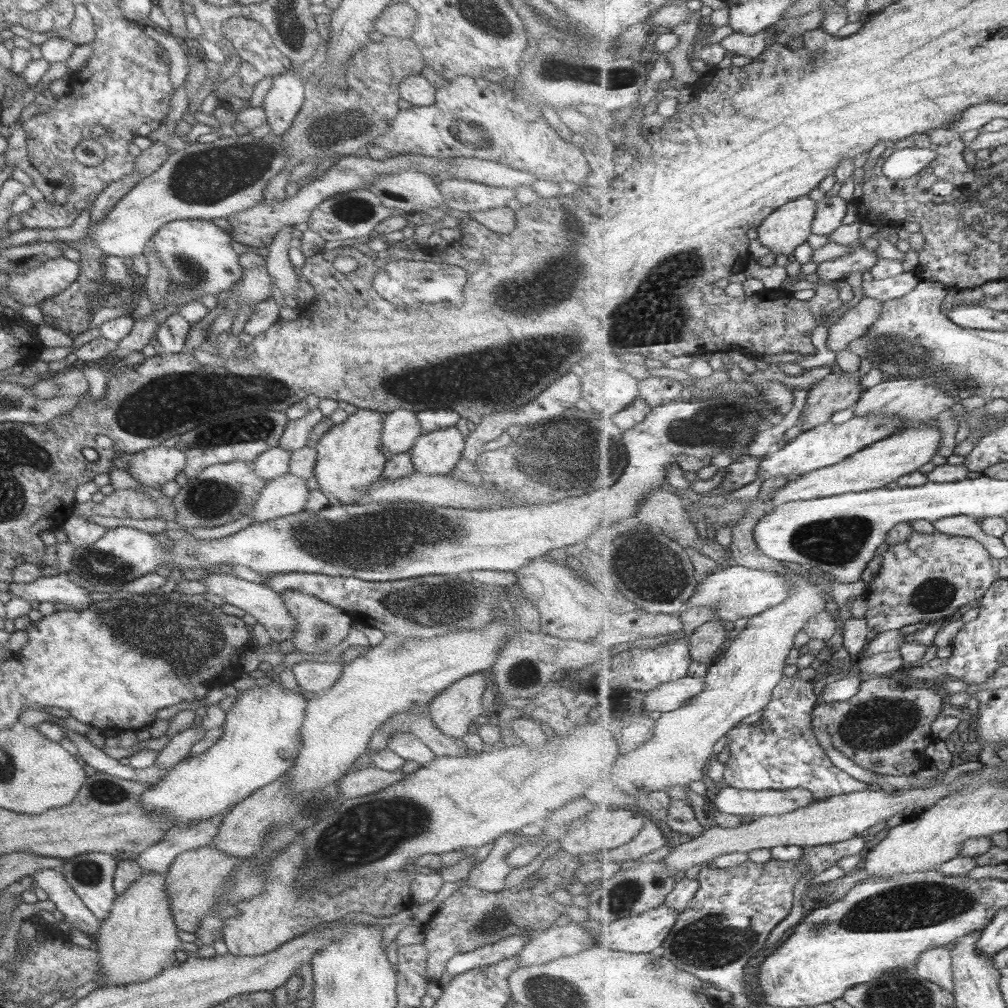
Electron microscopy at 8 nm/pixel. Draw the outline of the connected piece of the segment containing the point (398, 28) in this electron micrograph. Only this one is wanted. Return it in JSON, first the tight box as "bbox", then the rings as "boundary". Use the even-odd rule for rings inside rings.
{"bbox":[374,3,416,38],"boundary":[[[390,3],[375,19],[374,30],[383,36],[407,38],[412,33],[416,14],[405,3]]]}

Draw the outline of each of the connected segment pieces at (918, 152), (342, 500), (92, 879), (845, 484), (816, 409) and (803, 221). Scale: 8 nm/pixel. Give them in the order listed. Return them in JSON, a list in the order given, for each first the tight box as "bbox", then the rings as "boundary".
[{"bbox":[882,144,938,181],"boundary":[[[902,144],[902,149],[886,158],[882,173],[894,181],[908,180],[918,176],[938,156],[936,150]]]},{"bbox":[312,409,387,506],"boundary":[[[357,409],[343,423],[335,424],[315,443],[316,459],[312,476],[331,506],[363,501],[363,494],[382,474],[387,455],[381,449],[381,413]]]},{"bbox":[61,852,118,922],"boundary":[[[85,852],[68,858],[61,873],[82,904],[101,922],[116,898],[112,887],[118,857],[104,853]]]},{"bbox":[768,425,943,513],"boundary":[[[923,425],[923,428],[909,428],[905,432],[893,434],[873,446],[860,450],[852,457],[846,458],[839,464],[820,468],[812,473],[799,476],[788,482],[781,490],[770,496],[768,513],[776,506],[788,502],[813,500],[816,498],[829,498],[840,494],[860,493],[880,488],[896,482],[905,475],[915,473],[921,466],[929,464],[937,454],[943,440],[943,432],[939,428]]]},{"bbox":[798,373,865,432],"boundary":[[[857,373],[829,375],[808,389],[805,405],[799,415],[798,424],[803,432],[829,423],[831,416],[839,410],[856,406],[865,390],[861,390],[861,377]]]},{"bbox":[757,196,817,256],"boundary":[[[804,196],[781,206],[763,221],[757,238],[775,255],[792,256],[812,235],[817,203],[816,199]]]}]

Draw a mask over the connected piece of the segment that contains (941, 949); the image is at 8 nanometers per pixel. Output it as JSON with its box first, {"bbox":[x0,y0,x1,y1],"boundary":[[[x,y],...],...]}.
{"bbox":[914,946,955,993],"boundary":[[[938,946],[937,948],[927,950],[920,956],[920,960],[914,968],[914,973],[954,993],[955,981],[952,969],[952,948],[952,946]]]}

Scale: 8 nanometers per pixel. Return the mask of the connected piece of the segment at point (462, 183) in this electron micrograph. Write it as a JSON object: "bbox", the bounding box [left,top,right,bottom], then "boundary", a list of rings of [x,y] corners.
{"bbox":[437,178,515,213],"boundary":[[[447,178],[437,182],[437,186],[449,209],[466,213],[506,206],[515,197],[511,188],[493,188],[465,179]]]}

